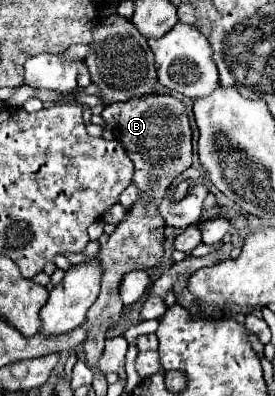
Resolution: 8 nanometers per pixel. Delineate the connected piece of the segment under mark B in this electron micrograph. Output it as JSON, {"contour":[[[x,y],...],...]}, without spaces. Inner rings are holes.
{"contour":[[[147,95],[147,97],[133,97],[125,103],[111,103],[105,105],[101,117],[105,121],[105,127],[119,139],[119,143],[125,147],[127,155],[131,157],[135,165],[133,183],[139,189],[139,197],[135,205],[129,209],[123,223],[117,225],[117,229],[111,233],[105,247],[101,247],[101,267],[103,267],[103,279],[101,279],[101,293],[97,301],[91,305],[87,313],[89,321],[89,335],[83,343],[83,353],[87,357],[89,367],[99,371],[97,361],[103,353],[105,333],[113,327],[113,321],[119,319],[123,303],[119,297],[119,285],[125,273],[137,271],[137,269],[149,269],[159,265],[163,257],[163,227],[165,221],[159,215],[159,203],[169,189],[169,185],[175,181],[177,175],[181,175],[187,167],[191,167],[193,161],[193,149],[191,149],[191,125],[185,113],[185,105],[171,97],[171,95]]]}

